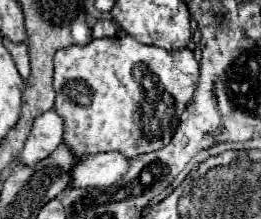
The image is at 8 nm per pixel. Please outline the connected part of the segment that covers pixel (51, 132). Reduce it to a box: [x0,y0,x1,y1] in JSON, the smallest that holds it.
[19,110,63,166]

